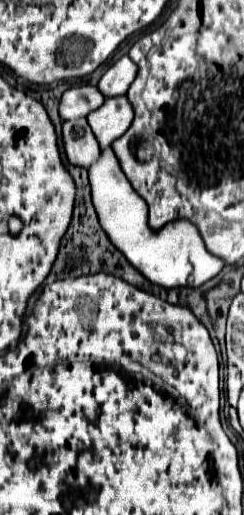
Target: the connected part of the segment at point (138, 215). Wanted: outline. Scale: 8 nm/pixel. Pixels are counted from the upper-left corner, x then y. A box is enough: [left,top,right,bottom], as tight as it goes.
[88,147,224,289]

